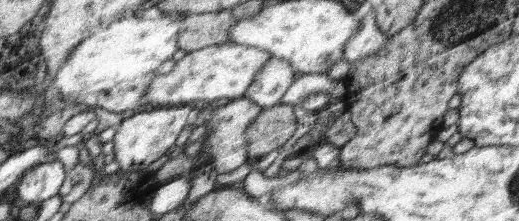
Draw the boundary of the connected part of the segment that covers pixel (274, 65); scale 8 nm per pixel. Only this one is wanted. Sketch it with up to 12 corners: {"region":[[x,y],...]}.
{"region":[[272,57],[244,97],[276,107],[294,81],[285,60]]}

